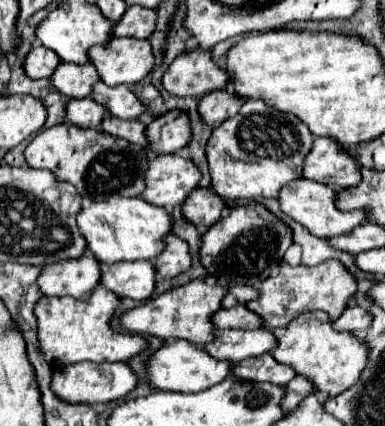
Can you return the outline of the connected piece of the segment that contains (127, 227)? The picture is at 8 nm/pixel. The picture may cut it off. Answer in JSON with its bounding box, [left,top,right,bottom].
[78,198,172,264]

